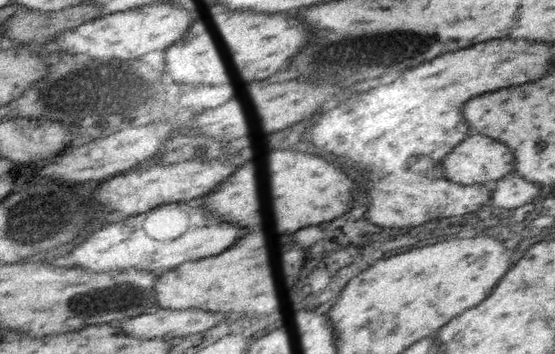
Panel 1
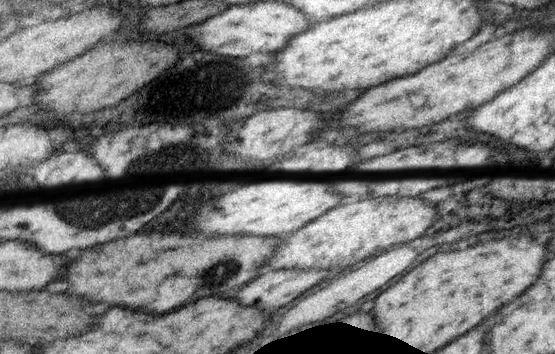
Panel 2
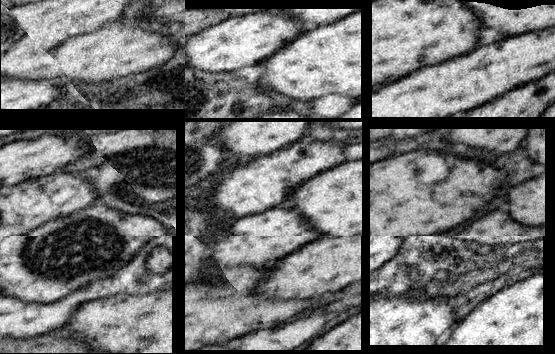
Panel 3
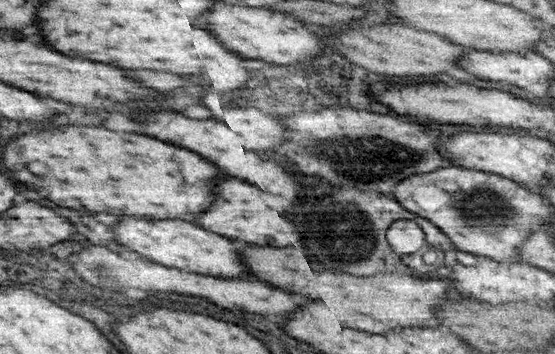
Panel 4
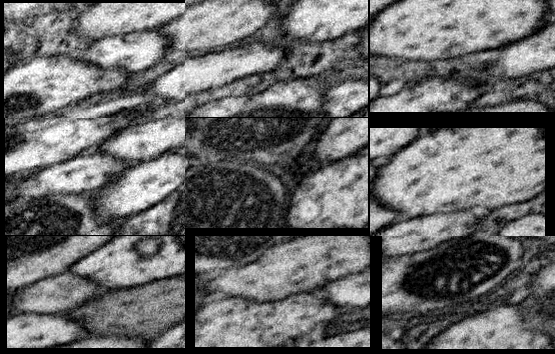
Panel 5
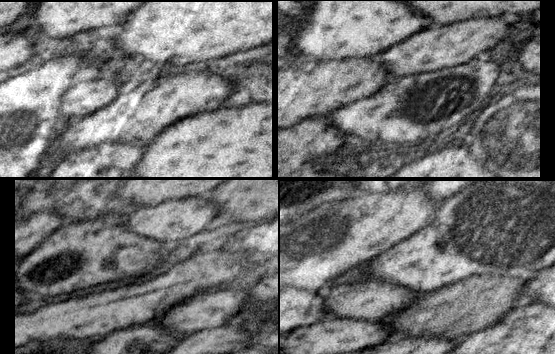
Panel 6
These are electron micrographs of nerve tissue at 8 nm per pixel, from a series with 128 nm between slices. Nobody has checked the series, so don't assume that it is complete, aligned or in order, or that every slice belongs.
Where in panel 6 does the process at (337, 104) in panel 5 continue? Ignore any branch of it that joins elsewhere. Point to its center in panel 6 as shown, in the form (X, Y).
(85, 98)

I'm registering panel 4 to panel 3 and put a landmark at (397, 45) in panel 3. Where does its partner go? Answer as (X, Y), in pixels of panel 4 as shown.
(145, 35)

